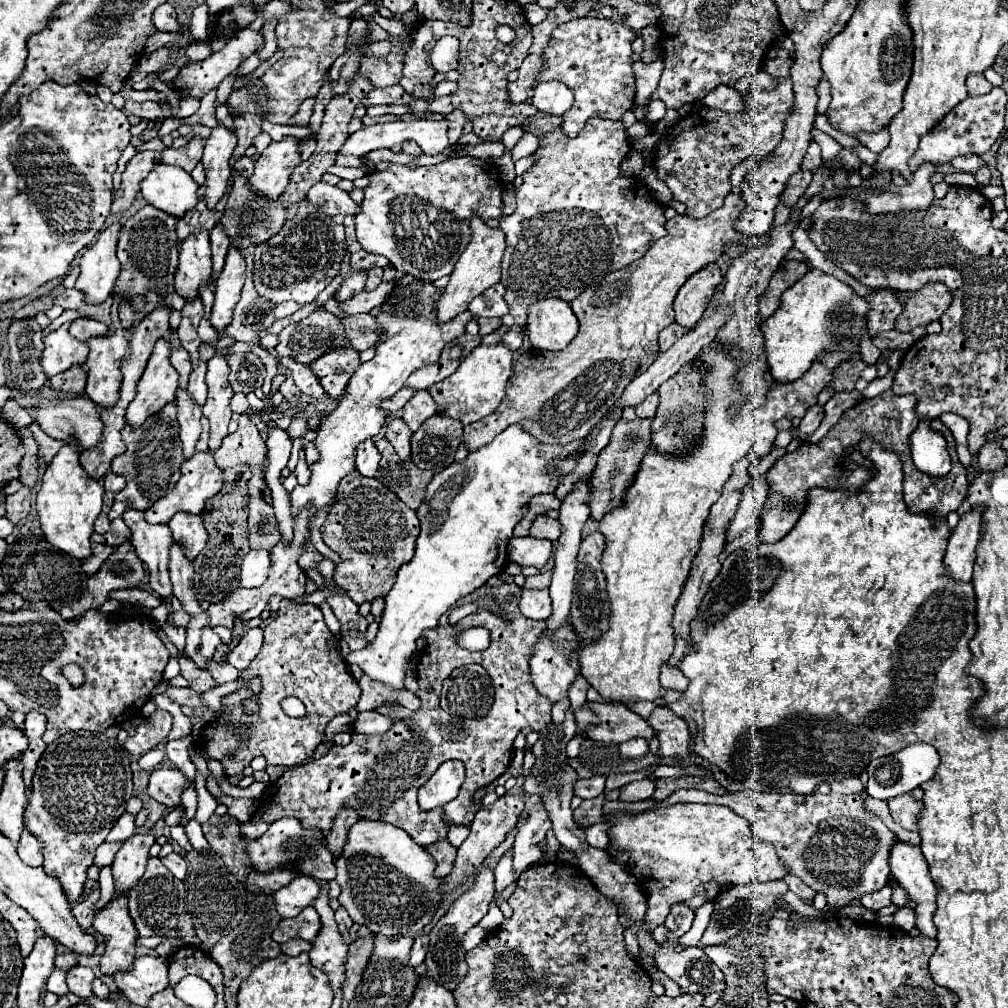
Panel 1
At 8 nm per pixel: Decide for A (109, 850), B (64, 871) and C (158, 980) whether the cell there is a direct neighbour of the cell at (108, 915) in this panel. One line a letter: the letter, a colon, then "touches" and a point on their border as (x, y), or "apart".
A: apart
B: apart
C: touches (127, 970)

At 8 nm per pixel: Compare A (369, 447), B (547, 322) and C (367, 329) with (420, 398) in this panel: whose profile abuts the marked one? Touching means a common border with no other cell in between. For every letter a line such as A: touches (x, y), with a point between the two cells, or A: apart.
A: apart
B: apart
C: apart

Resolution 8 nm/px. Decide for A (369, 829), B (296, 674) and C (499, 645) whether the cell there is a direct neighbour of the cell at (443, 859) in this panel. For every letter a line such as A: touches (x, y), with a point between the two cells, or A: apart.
A: touches (435, 863)
B: apart
C: touches (435, 842)

